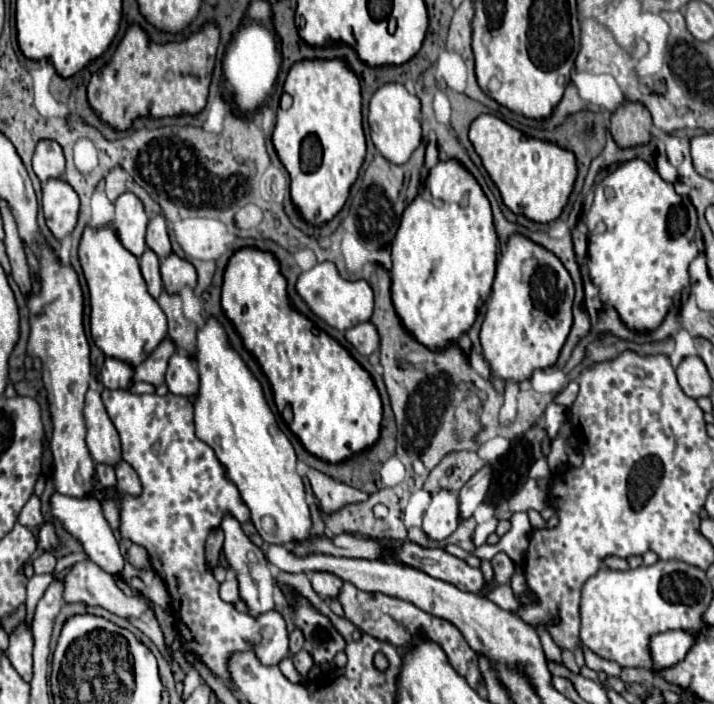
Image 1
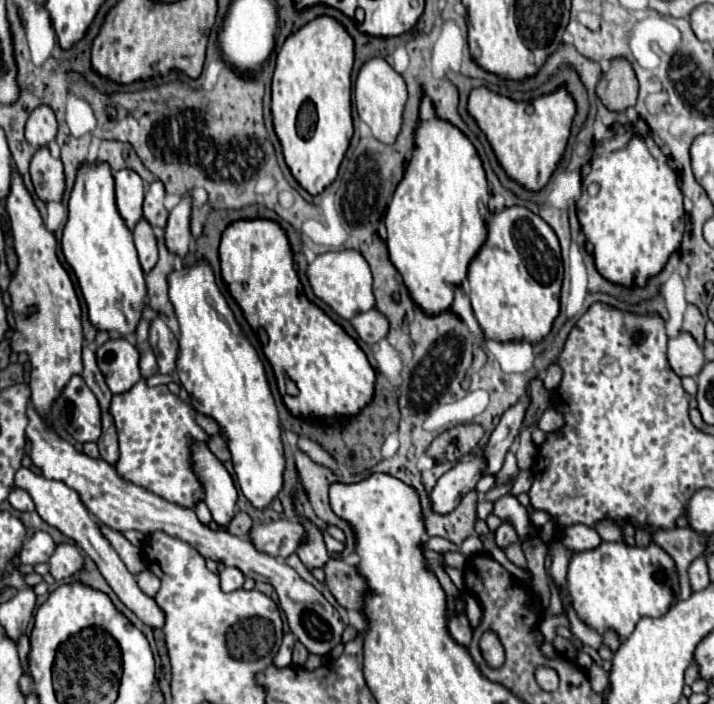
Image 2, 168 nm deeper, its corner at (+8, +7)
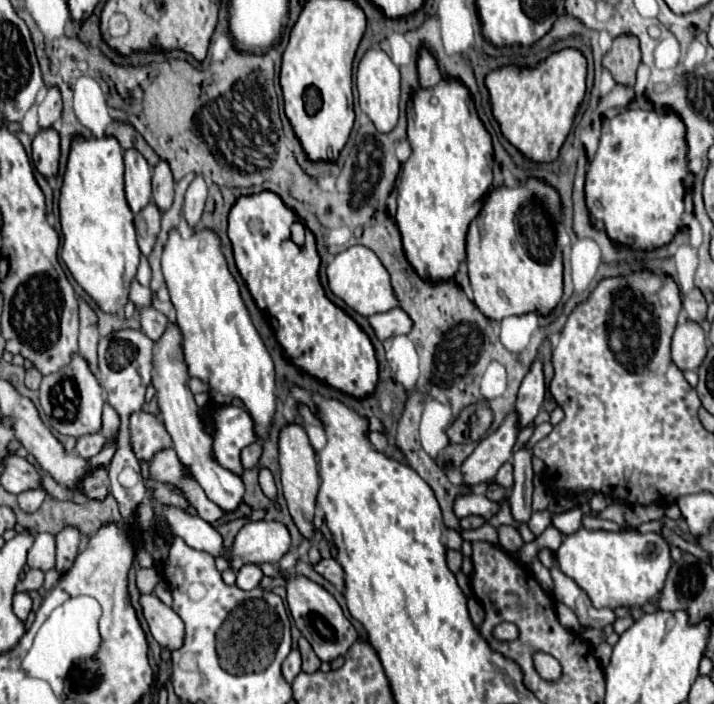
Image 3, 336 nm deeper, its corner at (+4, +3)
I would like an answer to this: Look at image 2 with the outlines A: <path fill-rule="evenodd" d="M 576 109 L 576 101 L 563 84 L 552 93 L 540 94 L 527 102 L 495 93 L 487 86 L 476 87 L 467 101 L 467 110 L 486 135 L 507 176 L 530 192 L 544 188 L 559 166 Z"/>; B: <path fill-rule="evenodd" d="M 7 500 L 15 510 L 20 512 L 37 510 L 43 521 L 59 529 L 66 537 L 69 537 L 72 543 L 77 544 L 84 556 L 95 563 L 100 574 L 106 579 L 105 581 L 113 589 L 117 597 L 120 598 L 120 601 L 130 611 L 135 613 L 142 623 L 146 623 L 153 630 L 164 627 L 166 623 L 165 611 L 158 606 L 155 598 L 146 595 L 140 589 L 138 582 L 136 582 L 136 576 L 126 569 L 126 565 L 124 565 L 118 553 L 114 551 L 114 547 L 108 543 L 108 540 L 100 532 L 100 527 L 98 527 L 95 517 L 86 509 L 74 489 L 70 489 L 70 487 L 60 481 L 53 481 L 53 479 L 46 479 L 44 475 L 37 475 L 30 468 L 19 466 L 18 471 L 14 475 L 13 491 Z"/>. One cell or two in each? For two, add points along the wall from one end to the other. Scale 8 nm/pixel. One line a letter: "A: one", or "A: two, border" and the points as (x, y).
A: one
B: two, border (13, 489), (22, 488), (31, 498), (35, 509)

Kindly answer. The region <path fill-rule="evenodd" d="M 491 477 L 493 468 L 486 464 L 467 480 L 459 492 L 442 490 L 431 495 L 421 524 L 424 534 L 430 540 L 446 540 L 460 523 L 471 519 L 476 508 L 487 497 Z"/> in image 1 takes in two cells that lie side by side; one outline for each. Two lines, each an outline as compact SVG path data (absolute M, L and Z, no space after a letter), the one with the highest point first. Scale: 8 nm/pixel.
M486 464L457 492L458 514L461 522L471 519L476 508L486 499L491 477L493 477L493 468Z
M442 490L431 495L421 524L421 530L430 540L446 540L460 523L457 493Z

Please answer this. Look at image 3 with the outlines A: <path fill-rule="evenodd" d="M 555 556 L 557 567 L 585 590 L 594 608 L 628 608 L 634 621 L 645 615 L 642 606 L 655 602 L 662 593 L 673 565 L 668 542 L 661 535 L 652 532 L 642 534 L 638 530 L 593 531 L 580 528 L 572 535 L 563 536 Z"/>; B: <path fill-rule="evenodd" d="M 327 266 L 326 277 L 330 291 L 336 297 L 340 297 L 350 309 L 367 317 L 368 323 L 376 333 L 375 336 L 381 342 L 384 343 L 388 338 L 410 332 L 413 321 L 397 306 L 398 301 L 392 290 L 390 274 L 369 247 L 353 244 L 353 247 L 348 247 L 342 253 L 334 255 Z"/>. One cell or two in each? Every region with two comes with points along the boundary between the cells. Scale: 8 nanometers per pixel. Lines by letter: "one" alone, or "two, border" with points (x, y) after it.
A: one
B: two, border (396, 306), (382, 312), (375, 312), (367, 317)

